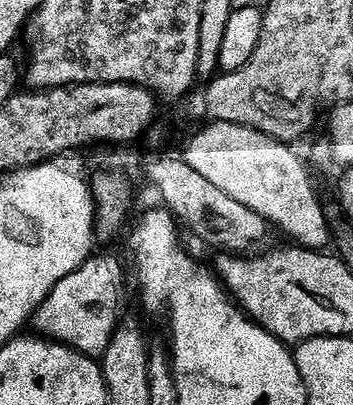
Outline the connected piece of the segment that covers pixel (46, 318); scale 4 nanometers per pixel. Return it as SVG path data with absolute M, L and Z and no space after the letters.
M98 256L83 261L77 271L69 274L69 278L61 278L61 282L53 286L49 298L41 302L33 317L34 331L40 337L53 340L56 344L64 344L67 348L80 352L82 356L92 358L102 357L104 350L109 346L111 336L121 323L119 315L123 312L123 264L115 256Z

